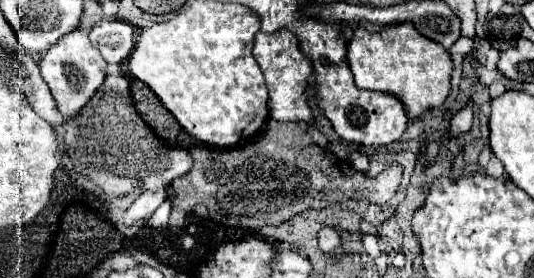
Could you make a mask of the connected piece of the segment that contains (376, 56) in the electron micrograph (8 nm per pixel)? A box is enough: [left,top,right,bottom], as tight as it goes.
[348,22,454,120]

